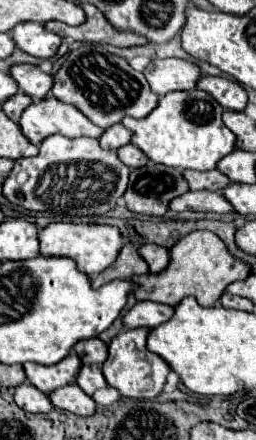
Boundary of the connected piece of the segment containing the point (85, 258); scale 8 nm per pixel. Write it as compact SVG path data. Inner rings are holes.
M51 222L39 232L39 254L41 256L61 256L73 258L77 268L87 274L99 274L109 268L121 250L121 232L115 226L99 226L99 224L65 224L65 222Z

